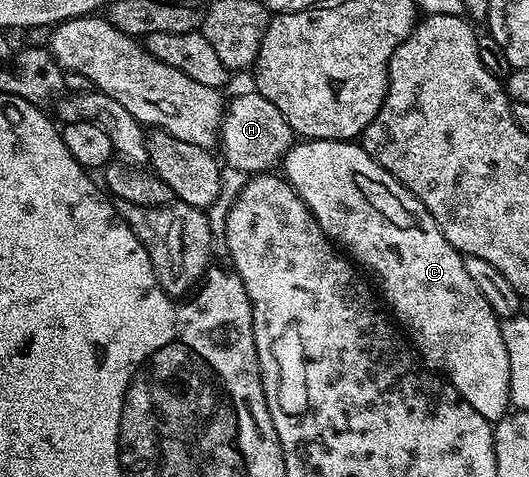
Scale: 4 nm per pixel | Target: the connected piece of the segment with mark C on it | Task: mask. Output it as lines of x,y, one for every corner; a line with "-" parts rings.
355,140
296,141
290,152
283,157
281,174
301,196
332,243
342,247
364,271
372,270
375,273
375,278
383,289
385,302
387,297
389,310
391,305
390,313
409,335
422,361
445,376
451,386
457,388
460,396
474,410
481,412
481,416
485,416
487,422
494,424
508,413
511,406
509,352
505,352
501,320
493,312
493,308
489,308
489,300
481,296
481,288
473,284
469,272
465,272
464,255
455,250
449,240
445,240
441,228
436,224
434,216
427,211
425,204
421,204
421,200
417,200
417,196
413,196
413,192
402,186
388,170
381,168
381,164
377,164
377,160
373,160
369,152
365,152

